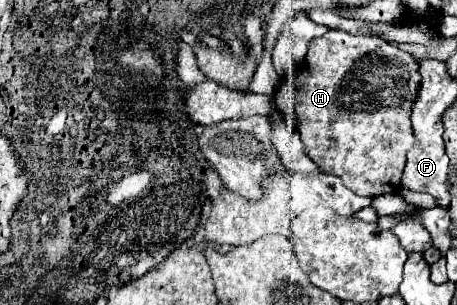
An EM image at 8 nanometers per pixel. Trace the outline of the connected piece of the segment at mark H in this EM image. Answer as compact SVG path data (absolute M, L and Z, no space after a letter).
M332 29L322 37L316 37L308 45L304 69L292 83L282 83L274 93L274 105L290 123L294 121L306 155L320 167L320 171L338 175L346 187L362 197L378 197L396 193L400 189L402 167L406 151L412 147L410 113L412 103L418 97L420 73L418 61L406 51L398 51L380 37L352 35L340 29Z

